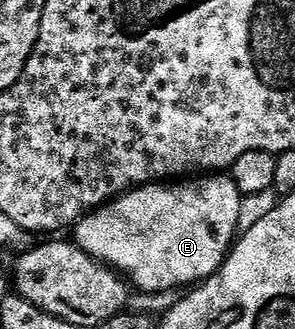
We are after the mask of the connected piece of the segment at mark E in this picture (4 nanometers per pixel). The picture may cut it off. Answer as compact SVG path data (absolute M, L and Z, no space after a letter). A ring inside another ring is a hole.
M224 172L196 176L191 180L176 180L171 184L138 186L85 214L74 227L74 241L91 258L111 266L137 291L160 293L188 288L216 273L228 257L228 251L238 237L241 197L234 180Z

